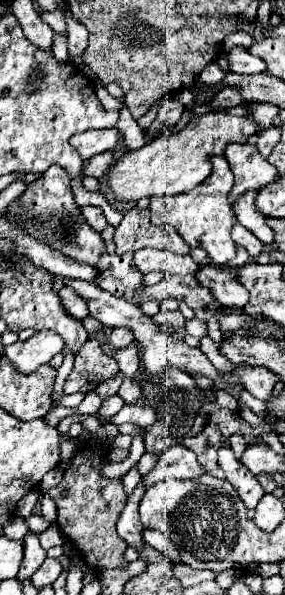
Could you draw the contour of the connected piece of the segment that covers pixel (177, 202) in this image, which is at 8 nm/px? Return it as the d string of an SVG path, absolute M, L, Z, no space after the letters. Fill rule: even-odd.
M211 156L213 172L211 176L195 186L189 192L169 196L169 198L151 198L149 212L151 212L151 222L153 224L169 224L173 226L181 238L191 246L191 248L203 248L207 250L209 258L223 266L231 258L235 258L235 242L231 240L231 228L235 226L235 214L231 210L229 202L229 192L233 188L233 172L229 168L229 162L225 156Z

